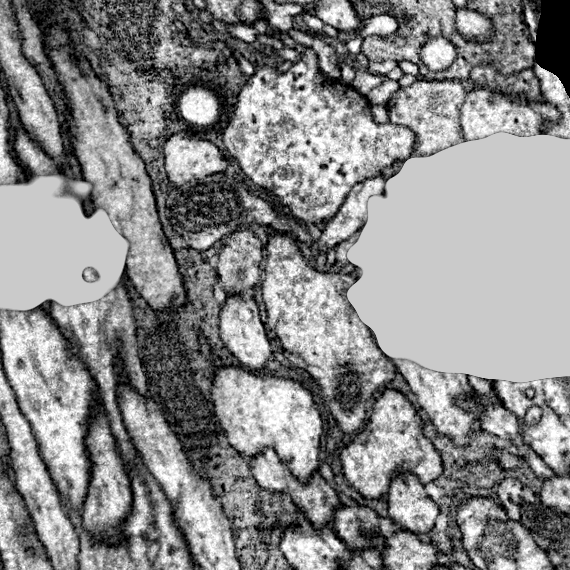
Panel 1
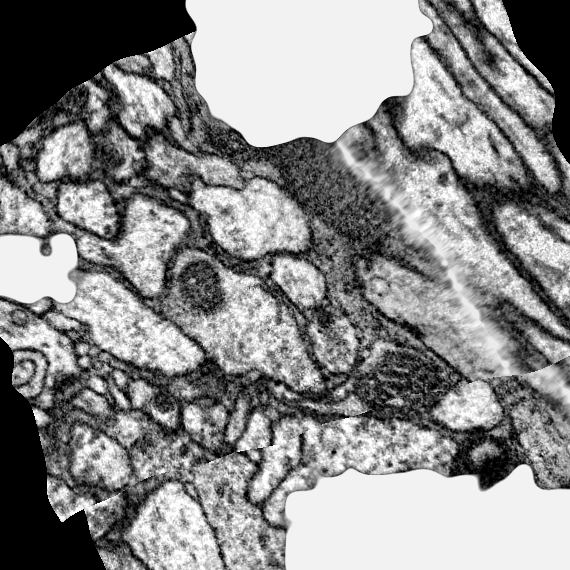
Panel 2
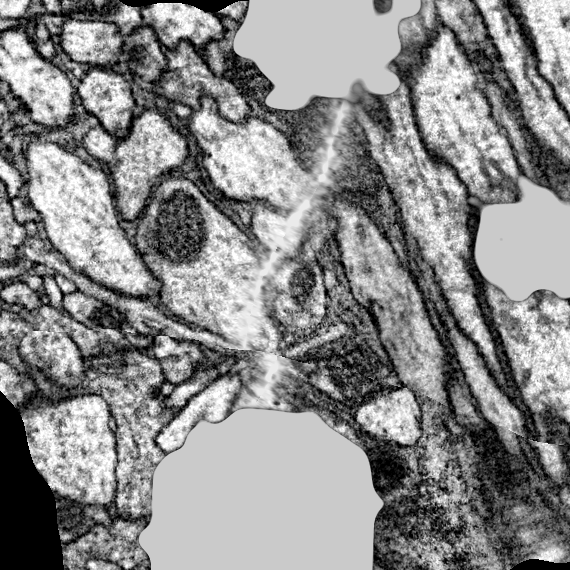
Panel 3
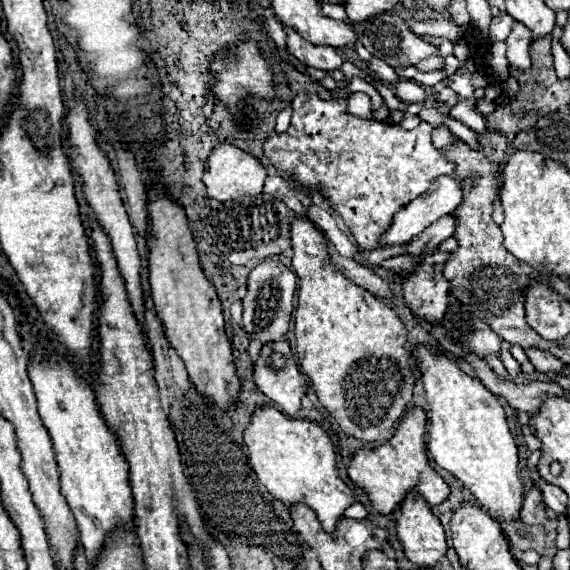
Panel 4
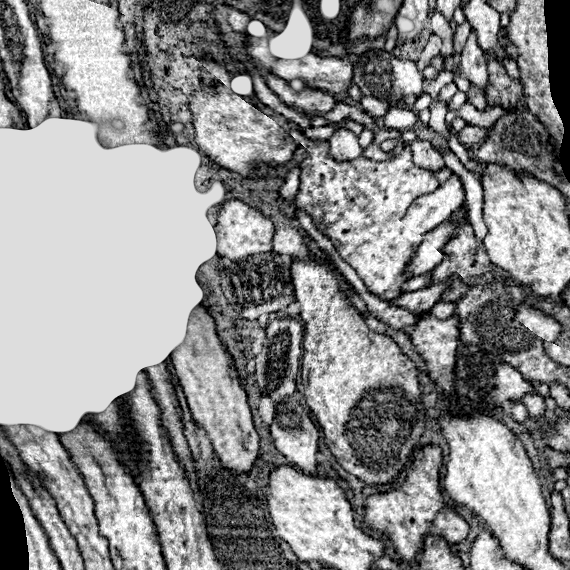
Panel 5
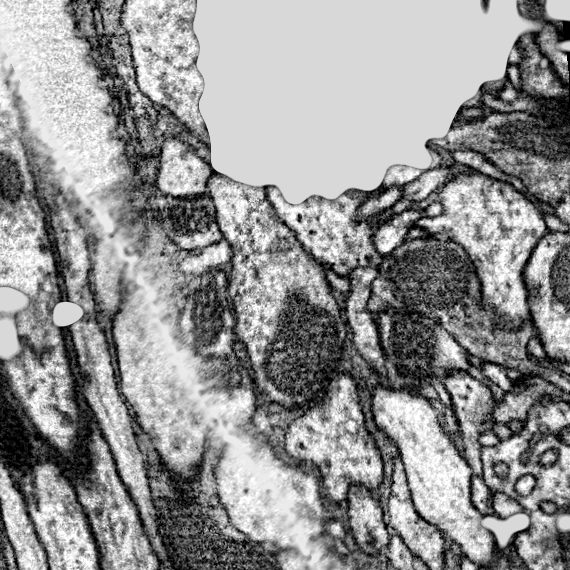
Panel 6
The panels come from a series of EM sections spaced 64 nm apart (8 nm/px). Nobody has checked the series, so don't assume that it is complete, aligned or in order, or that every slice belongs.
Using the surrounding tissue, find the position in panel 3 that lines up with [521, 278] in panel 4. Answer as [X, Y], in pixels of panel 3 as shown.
[82, 372]

